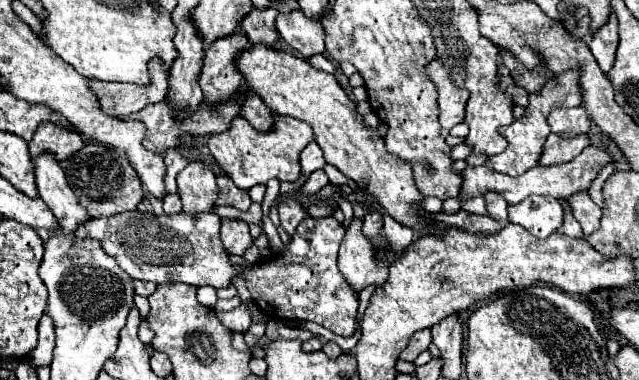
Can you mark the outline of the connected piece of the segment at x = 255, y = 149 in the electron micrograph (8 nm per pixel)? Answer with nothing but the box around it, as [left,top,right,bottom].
[208,112,304,190]

